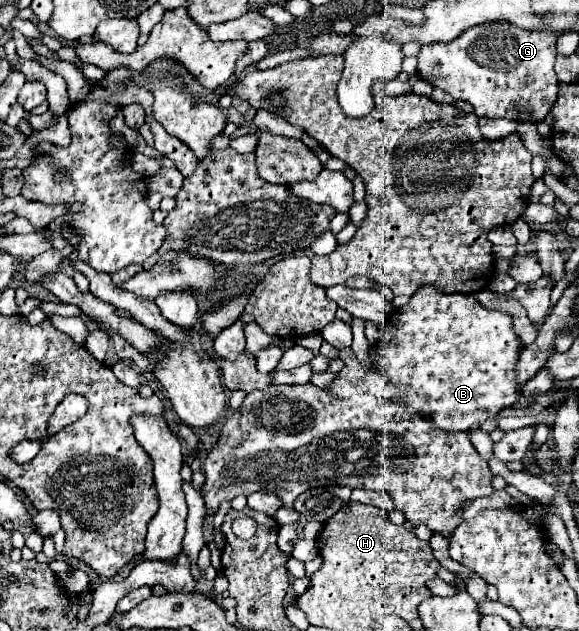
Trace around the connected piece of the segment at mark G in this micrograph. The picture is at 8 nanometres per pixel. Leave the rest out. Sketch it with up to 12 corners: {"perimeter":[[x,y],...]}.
{"perimeter":[[469,28],[419,78],[477,116],[543,122],[557,32]]}

